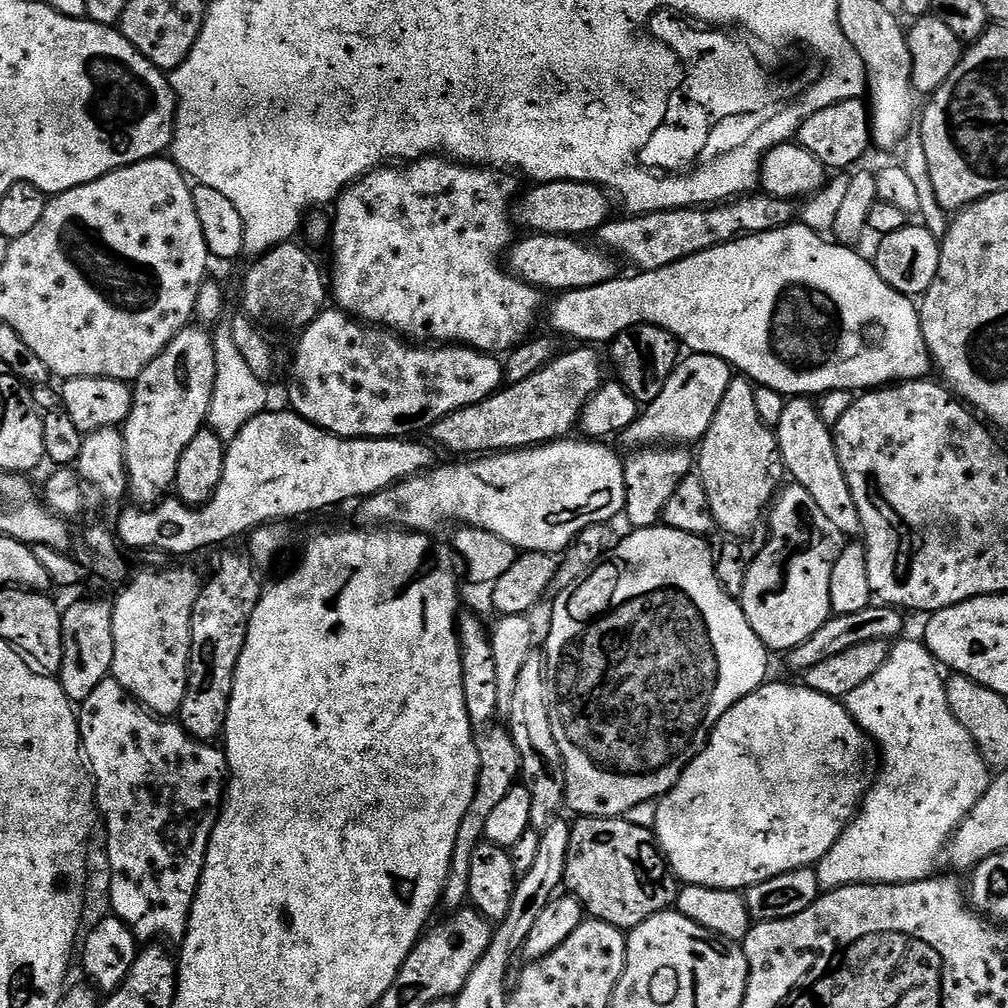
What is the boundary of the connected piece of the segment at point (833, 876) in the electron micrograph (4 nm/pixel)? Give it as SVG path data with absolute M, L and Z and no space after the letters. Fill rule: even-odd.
M900 638L891 645L886 662L882 662L881 668L867 680L858 686L858 690L850 690L848 696L843 697L842 703L848 709L854 722L864 731L865 737L872 740L880 747L880 773L876 776L876 781L871 781L866 795L852 821L844 833L834 842L834 846L819 864L815 865L814 871L821 889L824 892L833 892L835 888L845 888L851 884L913 884L919 880L927 880L933 875L936 863L942 860L946 849L950 843L950 837L953 832L959 828L962 821L967 818L974 810L974 806L984 797L990 783L990 770L982 758L982 754L976 748L976 743L970 738L967 730L954 718L954 714L948 705L948 686L945 677L940 677L942 673L941 665L937 664L932 656L932 651L926 647L919 639L908 640L909 638Z

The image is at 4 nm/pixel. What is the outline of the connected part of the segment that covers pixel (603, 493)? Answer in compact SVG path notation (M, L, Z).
M561 438L550 444L542 444L534 448L521 448L511 452L501 452L499 454L488 454L483 458L473 459L471 462L460 462L457 468L437 467L431 474L415 476L412 480L404 480L394 488L387 488L384 492L379 492L377 496L369 496L359 505L360 516L368 526L395 526L400 530L410 532L423 532L425 534L435 533L435 528L439 524L444 524L447 520L461 520L461 525L469 528L485 528L487 532L498 534L498 538L506 538L510 546L514 546L521 553L543 552L545 554L560 554L569 546L577 543L579 532L584 532L587 528L592 528L595 524L604 524L607 520L618 517L624 510L624 499L626 490L624 489L624 460L616 457L604 442L589 442L587 439L572 440L573 438Z

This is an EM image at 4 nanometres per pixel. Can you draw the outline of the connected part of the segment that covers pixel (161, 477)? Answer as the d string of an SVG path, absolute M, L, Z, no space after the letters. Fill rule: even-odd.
M189 326L175 336L166 350L134 382L132 409L122 425L130 496L137 505L155 506L173 491L178 462L200 432L205 431L211 395L214 394L215 350L212 337L203 327Z

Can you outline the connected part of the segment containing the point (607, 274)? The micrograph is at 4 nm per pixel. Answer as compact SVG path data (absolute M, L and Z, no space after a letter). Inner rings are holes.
M528 234L525 240L518 240L511 245L507 253L507 271L521 283L528 284L537 290L543 290L545 293L548 291L563 294L582 290L590 286L605 284L607 280L617 275L617 261L607 251L596 246L591 248L588 244L580 244L584 242L579 239L570 236Z

